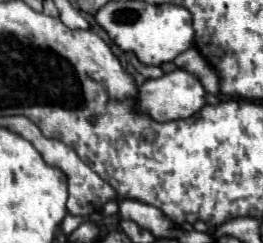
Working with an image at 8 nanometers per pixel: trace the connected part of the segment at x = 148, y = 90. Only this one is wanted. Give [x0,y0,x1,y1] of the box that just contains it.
[136,70,206,122]

